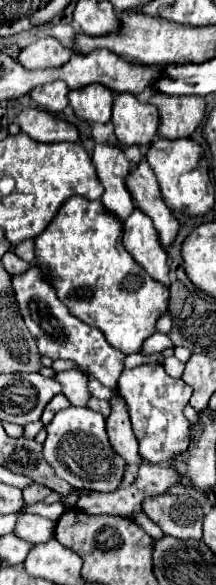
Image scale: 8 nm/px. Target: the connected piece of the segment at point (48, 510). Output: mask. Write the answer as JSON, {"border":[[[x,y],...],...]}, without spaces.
{"border":[[[39,502],[36,504],[25,505],[22,508],[22,511],[39,514],[50,519],[51,521],[56,522],[62,513],[64,513],[65,509],[61,502],[57,502],[51,505],[47,505],[44,502]]]}

